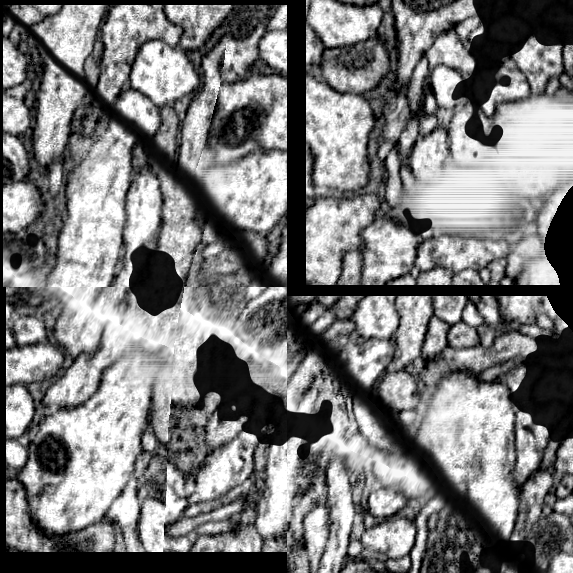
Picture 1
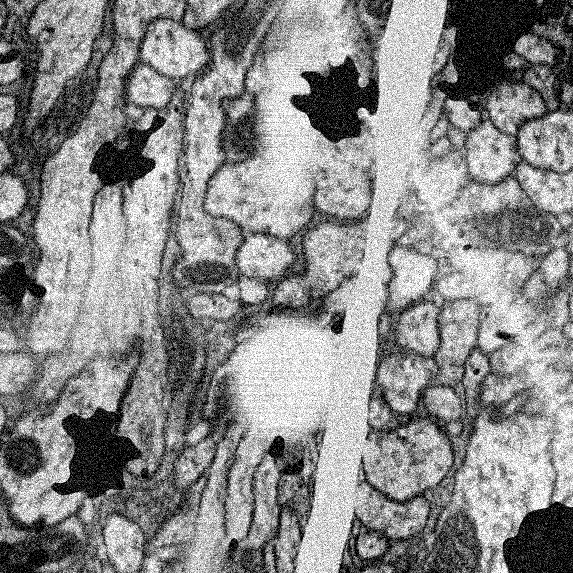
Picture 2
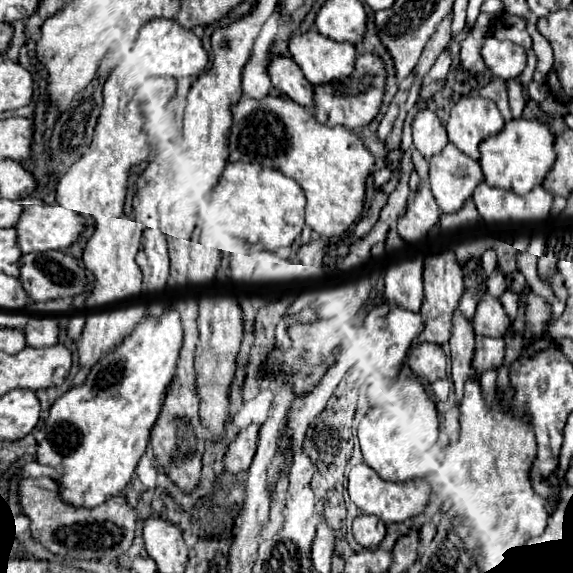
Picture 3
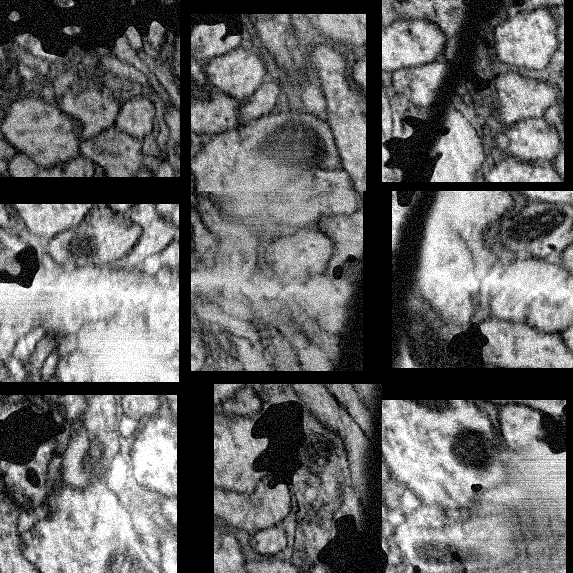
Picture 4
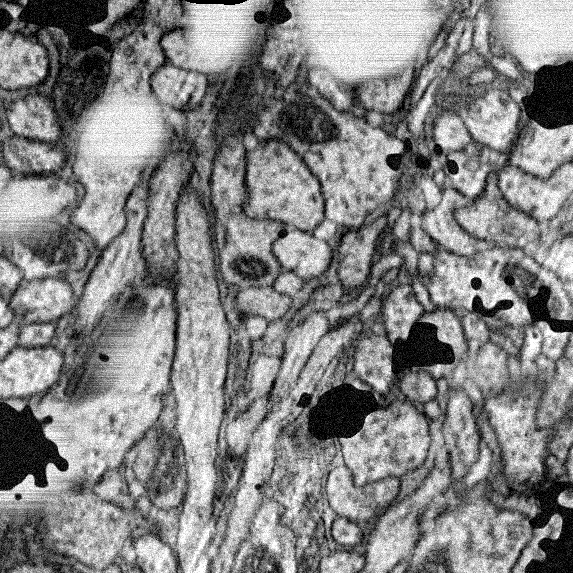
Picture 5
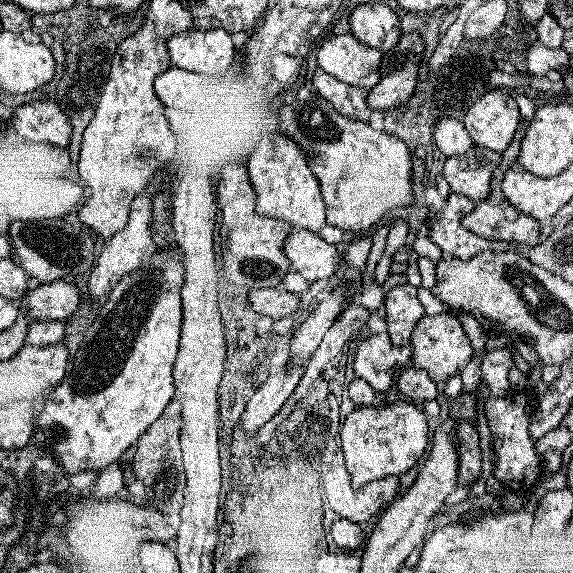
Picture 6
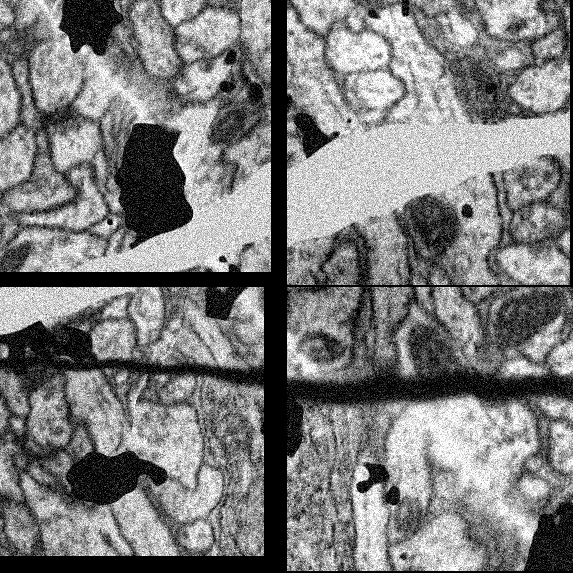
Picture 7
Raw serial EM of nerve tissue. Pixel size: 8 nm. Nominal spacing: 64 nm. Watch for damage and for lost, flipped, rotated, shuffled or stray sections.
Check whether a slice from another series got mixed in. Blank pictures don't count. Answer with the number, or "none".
none

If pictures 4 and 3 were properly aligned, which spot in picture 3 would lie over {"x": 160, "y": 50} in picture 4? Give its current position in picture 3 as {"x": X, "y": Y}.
{"x": 403, "y": 69}

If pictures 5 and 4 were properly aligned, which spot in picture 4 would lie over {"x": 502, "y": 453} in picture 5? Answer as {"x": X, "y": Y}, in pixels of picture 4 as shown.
{"x": 55, "y": 467}

